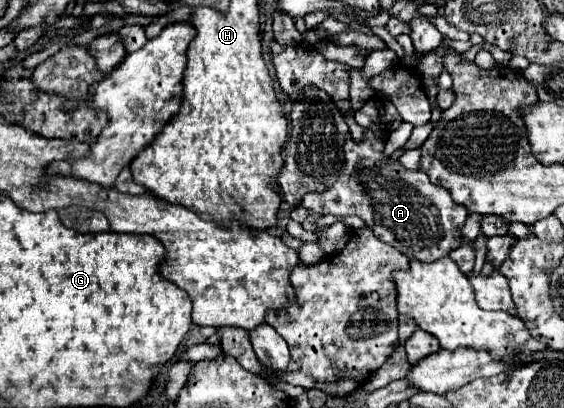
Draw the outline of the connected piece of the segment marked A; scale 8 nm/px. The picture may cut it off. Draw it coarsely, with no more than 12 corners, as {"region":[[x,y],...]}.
{"region":[[347,135],[345,167],[301,205],[357,215],[417,261],[453,249],[467,219],[445,187]]}

